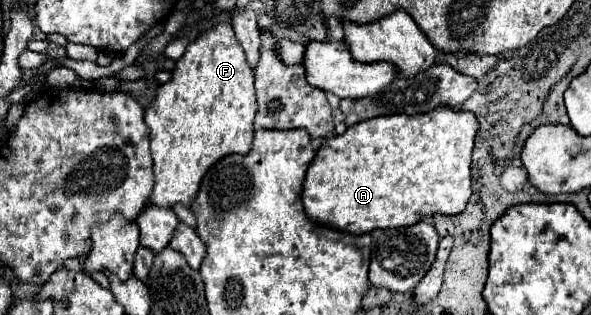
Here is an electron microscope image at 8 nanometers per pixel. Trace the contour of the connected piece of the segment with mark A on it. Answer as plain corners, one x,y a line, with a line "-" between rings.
437,107
429,113
421,113
421,115
405,115
405,113
395,113
395,115
385,115
385,117
373,117
369,121
361,121
353,127
347,127
347,131
343,135
331,137
323,143
323,147
317,151
313,163
307,169
305,175
305,183
303,183
303,205
309,217
313,217
313,221
327,225
327,227
335,227
339,231
345,233
371,233
373,229
389,229
389,227
409,227
425,217
431,217
435,213
443,213
443,215
459,215
461,211
465,211
465,205
471,197
471,153
473,153
473,145
475,145
475,137
479,131
479,123
477,117
473,113
467,111
455,111
451,107

